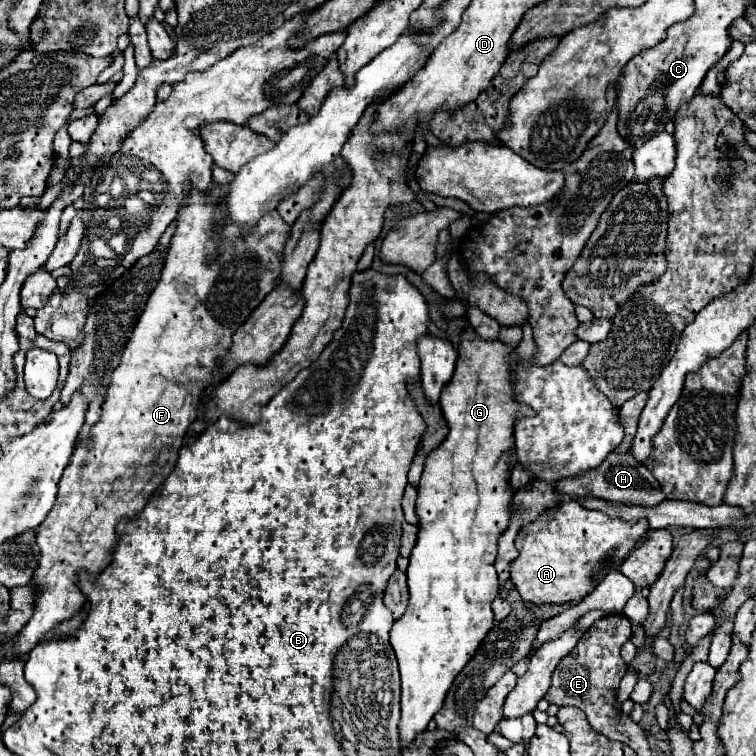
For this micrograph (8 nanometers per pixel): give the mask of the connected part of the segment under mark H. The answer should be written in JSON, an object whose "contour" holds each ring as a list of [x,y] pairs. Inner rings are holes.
{"contour":[[[610,454],[606,456],[606,460],[590,470],[590,472],[584,472],[580,476],[568,476],[568,478],[562,478],[558,482],[558,492],[562,492],[566,498],[582,498],[582,496],[594,496],[594,498],[602,498],[602,500],[614,500],[614,502],[632,502],[632,504],[638,504],[638,506],[654,506],[654,504],[660,504],[662,500],[666,500],[658,480],[652,476],[652,472],[638,464],[632,454]]]}

